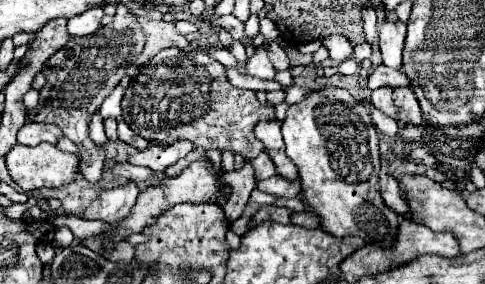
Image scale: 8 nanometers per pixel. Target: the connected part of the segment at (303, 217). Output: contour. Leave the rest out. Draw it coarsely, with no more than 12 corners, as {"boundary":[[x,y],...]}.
{"boundary":[[312,210],[292,212],[294,224],[318,228],[320,218]]}

